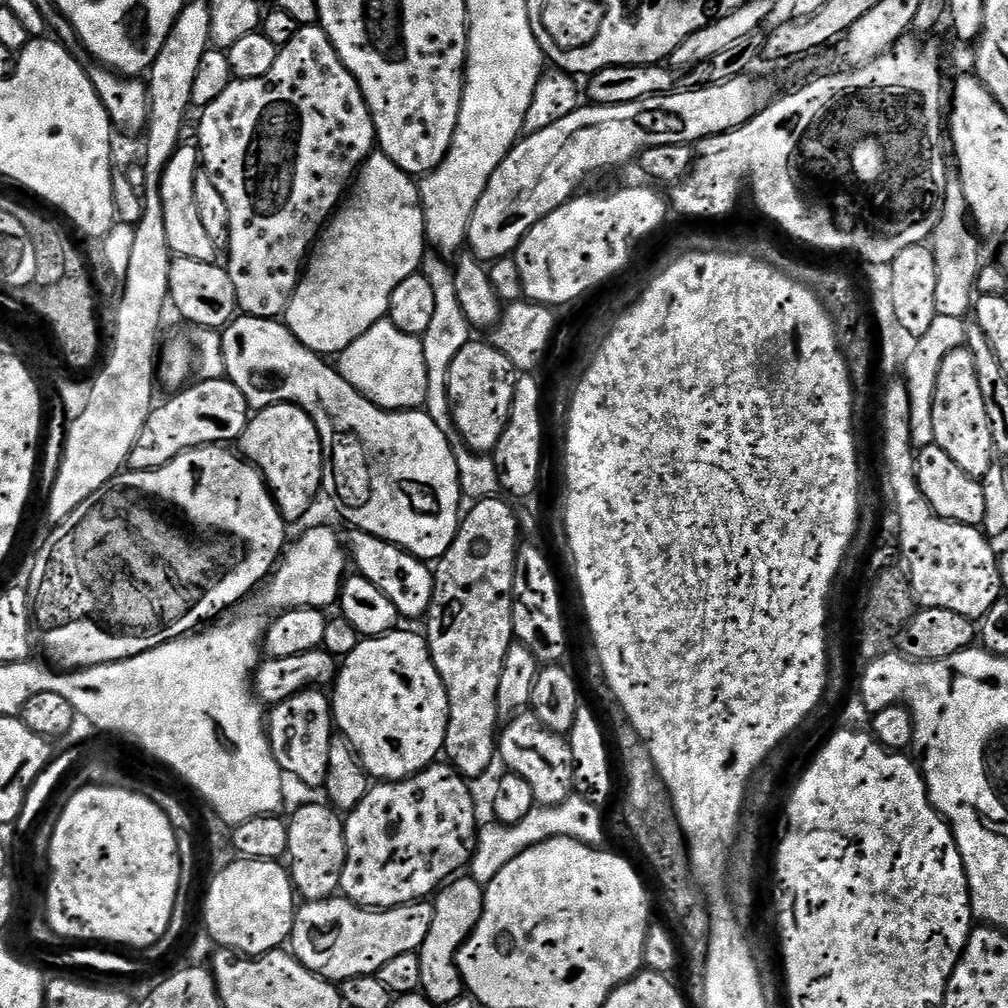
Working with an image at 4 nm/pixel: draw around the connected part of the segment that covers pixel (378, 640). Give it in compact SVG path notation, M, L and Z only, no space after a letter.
M393 630L385 636L361 639L358 647L343 657L336 683L330 692L332 718L339 735L346 737L369 777L376 782L410 778L423 768L437 763L444 751L448 691L434 666L427 639L421 633L419 636L416 632L400 631Z

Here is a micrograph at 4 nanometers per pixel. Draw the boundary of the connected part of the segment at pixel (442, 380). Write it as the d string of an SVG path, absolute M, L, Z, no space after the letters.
M428 250L424 253L422 275L426 278L426 282L430 282L430 286L434 286L434 314L430 327L419 337L427 373L426 402L423 411L427 412L430 418L434 418L438 430L442 430L442 434L446 434L451 443L452 453L458 465L461 495L477 501L484 500L499 495L502 490L495 459L491 455L478 453L466 447L453 425L450 406L450 365L454 362L455 355L472 339L472 327L462 311L461 303L458 302L453 265L439 252Z

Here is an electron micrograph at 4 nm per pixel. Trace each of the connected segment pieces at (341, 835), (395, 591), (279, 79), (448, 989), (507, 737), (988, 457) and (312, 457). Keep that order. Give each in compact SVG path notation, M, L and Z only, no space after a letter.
M304 804L293 814L292 820L287 821L290 842L286 860L290 865L292 887L304 902L331 900L340 892L342 870L346 870L345 817L324 804Z
M352 530L349 533L349 536L346 536L346 547L350 553L350 560L354 565L355 571L359 575L365 576L370 582L374 582L374 586L378 586L378 590L382 590L386 594L386 598L390 598L390 602L394 602L398 614L405 621L407 619L416 620L419 616L420 619L427 617L428 607L434 598L433 569L425 561L406 551L405 548L394 546L382 538L371 536L359 530Z
M302 26L294 34L294 38L290 38L290 42L286 42L286 46L277 51L274 66L270 70L266 70L266 74L262 74L262 78L233 79L232 84L226 86L226 90L222 90L222 95L214 98L214 102L207 104L199 115L200 140L198 139L198 147L202 168L208 173L214 186L218 186L218 194L222 194L222 198L226 202L226 210L230 210L230 242L226 249L226 255L228 255L226 267L230 274L230 282L234 282L236 307L243 315L254 318L275 320L283 317L286 306L290 306L290 298L300 281L304 265L310 255L310 249L317 243L322 229L332 219L336 209L345 199L356 173L360 171L360 167L377 147L374 122L370 110L366 106L366 98L362 94L354 74L350 74L350 70L346 70L342 58L338 58L330 38L323 28Z
M464 874L443 885L435 893L432 904L434 922L430 922L430 934L426 934L426 942L421 946L419 953L422 962L420 987L423 995L438 1006L452 1004L460 995L465 995L464 980L456 965L456 955L482 918L484 890L485 885L472 879L471 875Z
M532 711L520 712L503 725L498 736L498 760L507 771L530 782L537 804L558 806L574 794L574 754L567 735L550 730Z
M966 346L946 354L946 362L942 362L942 370L938 370L938 386L934 390L934 438L966 474L982 478L992 469L994 449L990 418L986 414L982 389L978 386L974 354L970 354Z
M265 404L249 419L238 452L264 476L285 521L300 520L315 506L316 495L324 487L324 447L318 426L306 410L297 404Z

